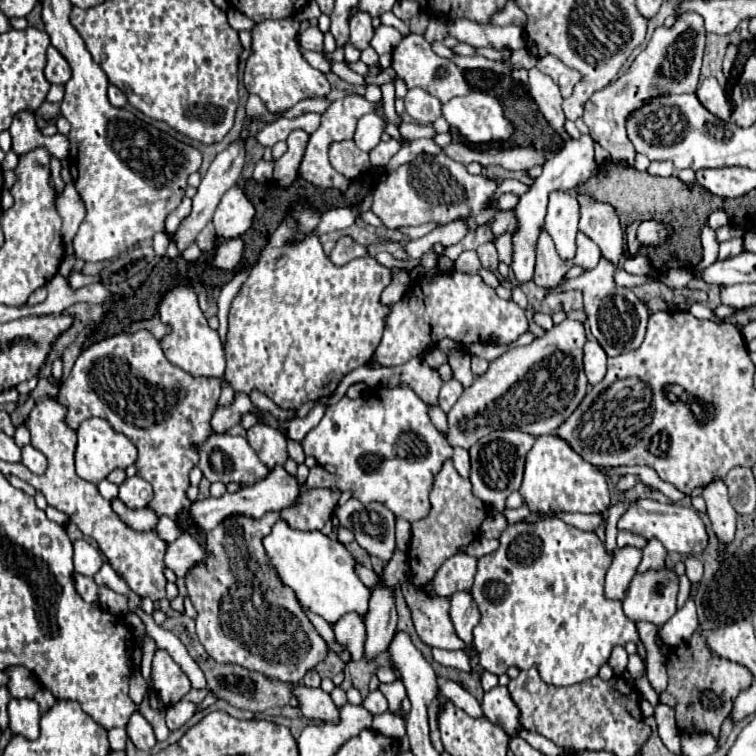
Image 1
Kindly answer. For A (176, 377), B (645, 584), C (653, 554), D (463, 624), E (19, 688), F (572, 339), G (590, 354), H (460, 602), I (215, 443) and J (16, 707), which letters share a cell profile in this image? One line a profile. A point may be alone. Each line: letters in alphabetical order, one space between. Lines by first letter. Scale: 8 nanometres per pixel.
A
B
C
D H
E
F
G
I
J

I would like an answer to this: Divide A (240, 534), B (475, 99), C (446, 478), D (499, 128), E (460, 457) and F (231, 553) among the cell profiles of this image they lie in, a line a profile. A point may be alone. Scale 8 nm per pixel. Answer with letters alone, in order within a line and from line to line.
A F
B D
C
E

